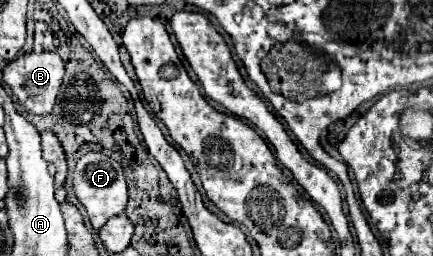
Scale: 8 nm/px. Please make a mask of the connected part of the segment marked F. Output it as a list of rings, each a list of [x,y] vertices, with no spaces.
[[[90,151],[78,159],[72,175],[72,191],[76,199],[84,205],[94,229],[100,229],[110,217],[116,217],[126,209],[128,191],[126,191],[124,171],[118,161],[114,161],[110,155],[102,151]]]

